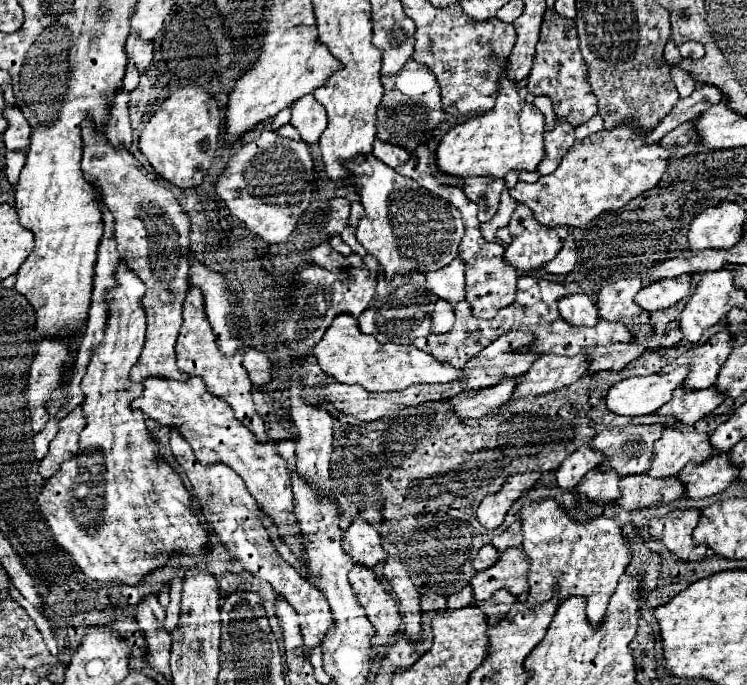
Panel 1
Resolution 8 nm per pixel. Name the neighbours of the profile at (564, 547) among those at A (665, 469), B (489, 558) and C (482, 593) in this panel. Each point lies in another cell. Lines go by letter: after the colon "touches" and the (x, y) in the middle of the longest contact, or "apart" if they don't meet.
A: apart
B: apart
C: touches (527, 572)

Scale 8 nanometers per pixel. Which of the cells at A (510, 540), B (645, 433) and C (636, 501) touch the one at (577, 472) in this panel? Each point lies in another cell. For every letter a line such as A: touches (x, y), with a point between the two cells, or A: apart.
A: apart
B: touches (598, 452)
C: apart

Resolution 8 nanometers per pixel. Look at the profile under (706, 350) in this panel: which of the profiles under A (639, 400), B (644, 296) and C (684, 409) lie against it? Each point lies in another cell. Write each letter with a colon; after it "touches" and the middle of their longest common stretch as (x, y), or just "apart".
A: touches (674, 369)
B: apart
C: touches (696, 390)

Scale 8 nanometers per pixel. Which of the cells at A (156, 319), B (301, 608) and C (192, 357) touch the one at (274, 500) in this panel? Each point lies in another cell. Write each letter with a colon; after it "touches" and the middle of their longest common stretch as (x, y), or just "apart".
A: touches (167, 379)
B: touches (219, 463)
C: touches (231, 408)

